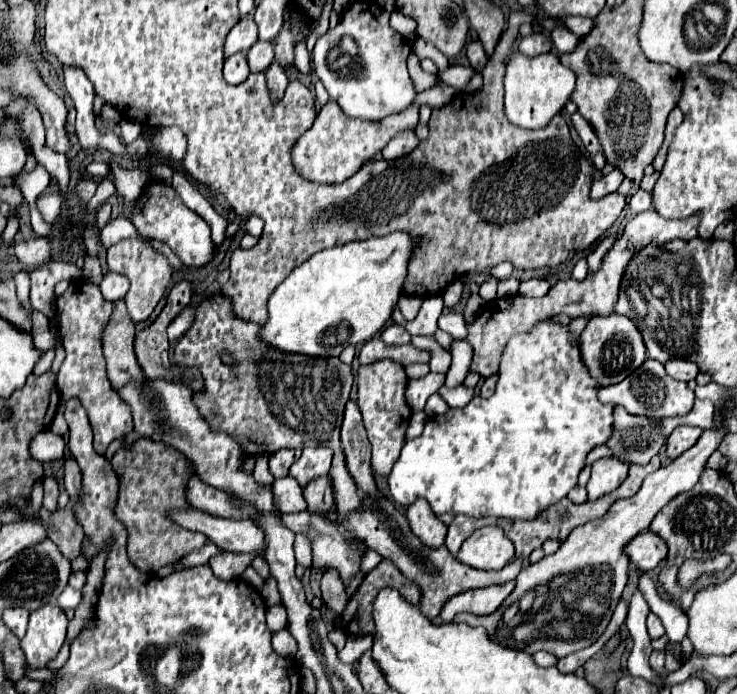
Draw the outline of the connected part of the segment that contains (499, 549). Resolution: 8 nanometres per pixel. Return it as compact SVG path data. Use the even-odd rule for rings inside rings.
M481 528L463 542L459 554L455 556L461 564L477 570L499 570L511 562L515 556L513 542L499 528Z

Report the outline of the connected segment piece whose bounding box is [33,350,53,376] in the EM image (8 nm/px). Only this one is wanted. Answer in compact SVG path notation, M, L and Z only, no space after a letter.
M47 350L47 352L43 352L41 354L41 358L39 358L39 362L35 364L35 370L33 370L33 374L45 374L49 368L51 368L51 360L53 360L53 350Z

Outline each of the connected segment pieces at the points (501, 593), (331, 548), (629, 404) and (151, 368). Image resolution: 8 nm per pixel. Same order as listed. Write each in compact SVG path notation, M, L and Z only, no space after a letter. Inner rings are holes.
M507 582L503 586L489 586L483 590L469 590L467 594L457 594L443 606L441 618L443 622L451 622L455 614L469 612L475 616L487 616L499 608L499 604L513 592L515 582Z
M315 512L285 514L283 524L293 532L305 532L313 540L313 564L335 566L343 580L349 580L361 566L361 552L345 540L345 534L335 524Z
M645 360L639 370L635 370L633 374L629 374L625 380L621 380L619 384L607 386L599 390L599 400L601 402L613 402L623 406L629 414L637 414L637 416L647 416L647 418L669 418L669 416L683 416L687 412L691 412L693 402L695 402L695 394L693 390L689 390L689 386L685 382L673 380L661 362L655 360Z
M165 308L159 318L145 330L137 332L135 336L135 356L141 370L149 378L175 378L171 360L169 360L169 340L167 340L167 326L173 320L167 316Z

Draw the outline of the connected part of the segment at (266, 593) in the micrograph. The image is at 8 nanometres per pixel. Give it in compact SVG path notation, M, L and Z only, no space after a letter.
M273 577L265 582L261 595L268 607L272 606L272 604L280 604L281 599L277 588L277 582Z

